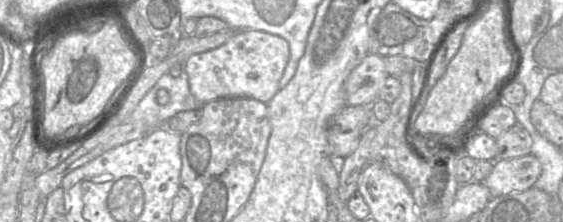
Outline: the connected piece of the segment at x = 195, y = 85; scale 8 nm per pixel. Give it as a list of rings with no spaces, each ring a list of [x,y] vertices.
[[[238,30],[220,47],[189,57],[185,72],[190,92],[202,103],[220,98],[253,98],[268,103],[279,90],[289,57],[284,38],[259,30]]]

